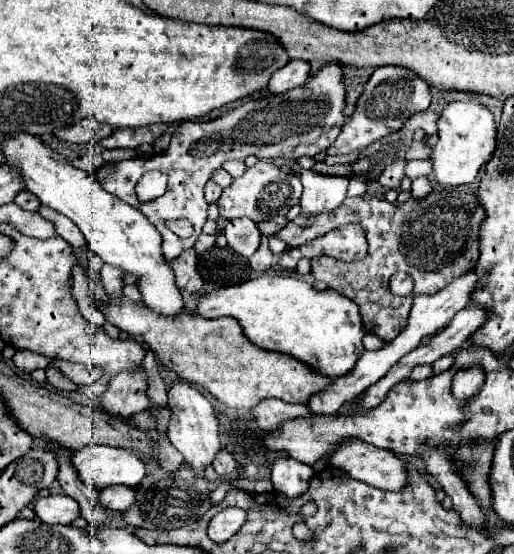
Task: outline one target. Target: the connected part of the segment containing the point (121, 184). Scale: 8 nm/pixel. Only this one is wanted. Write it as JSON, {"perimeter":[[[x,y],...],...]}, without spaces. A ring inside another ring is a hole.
{"perimeter":[[[340,62],[324,64],[316,74],[310,74],[308,82],[292,88],[284,94],[268,94],[256,100],[244,102],[234,110],[224,112],[214,120],[192,120],[180,124],[170,140],[170,146],[162,154],[148,158],[130,158],[124,162],[110,162],[94,174],[96,182],[110,194],[118,196],[122,202],[140,208],[140,212],[158,228],[162,234],[162,256],[174,260],[180,252],[194,246],[196,238],[202,234],[202,224],[208,218],[208,202],[204,198],[204,186],[210,180],[212,170],[220,168],[224,160],[240,158],[250,154],[258,158],[302,158],[316,156],[332,146],[340,128],[344,126],[346,114],[346,86],[344,86],[344,66]],[[148,170],[160,170],[168,176],[168,190],[164,196],[140,204],[134,192],[138,178]],[[186,218],[194,226],[194,234],[186,240],[178,238],[166,228],[168,220]]]}

